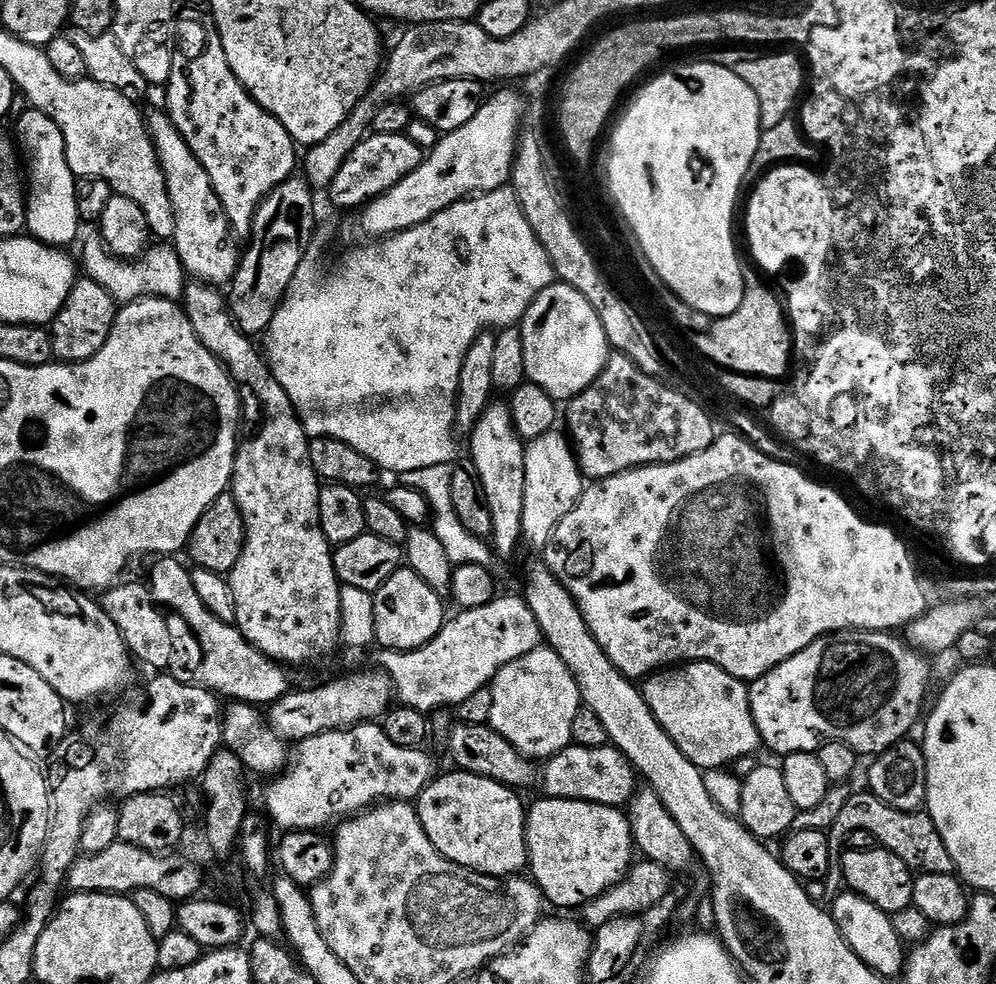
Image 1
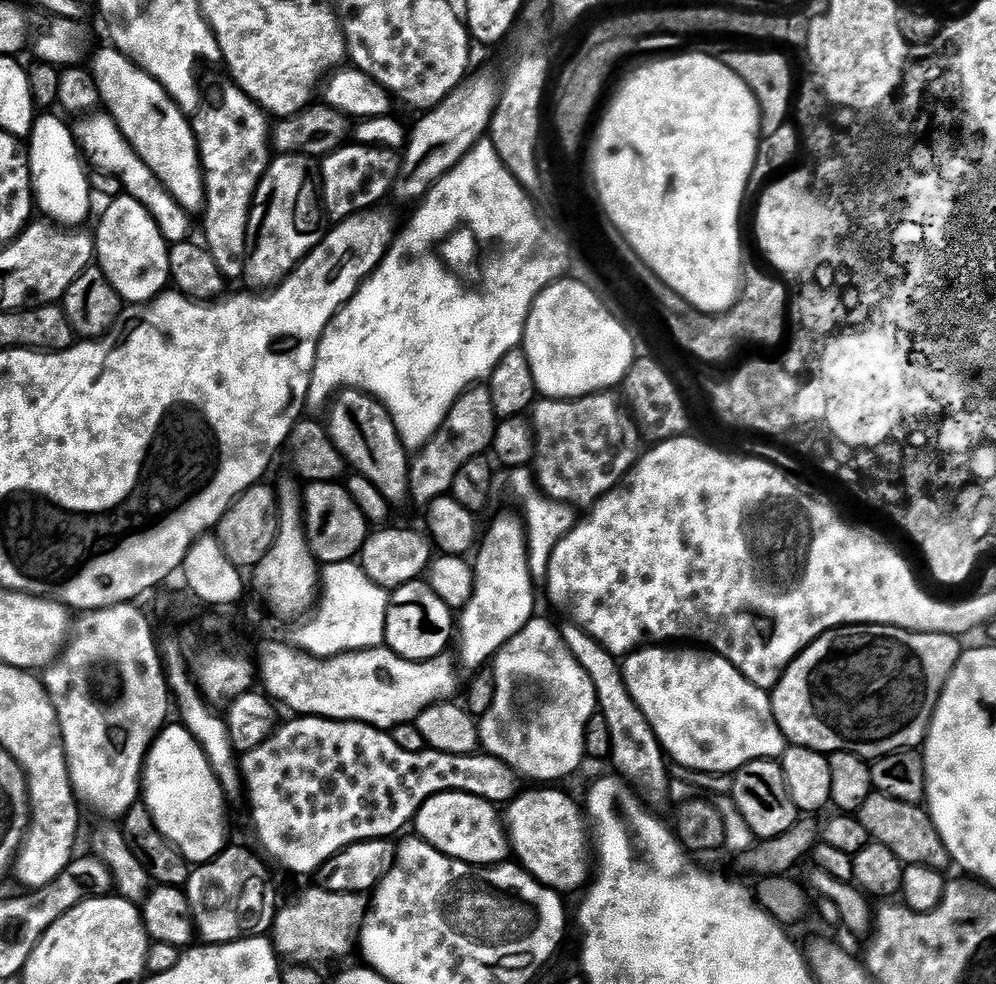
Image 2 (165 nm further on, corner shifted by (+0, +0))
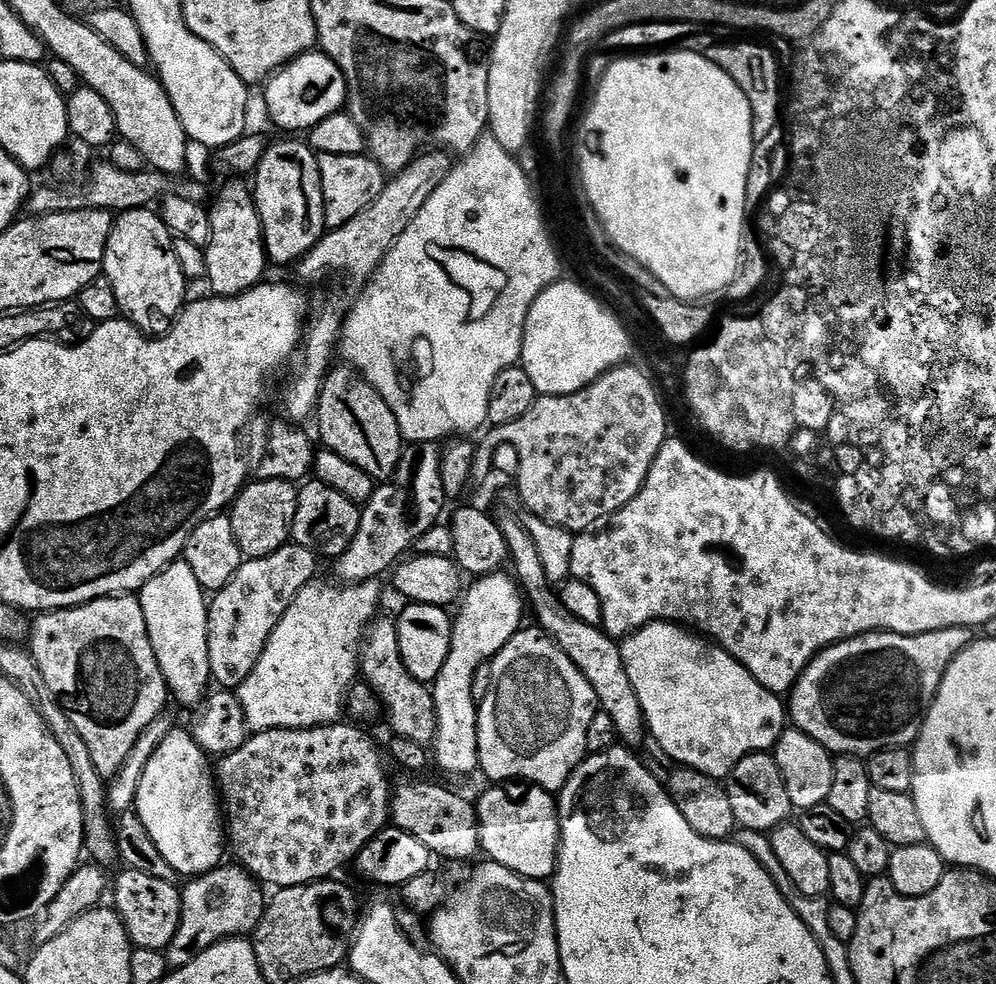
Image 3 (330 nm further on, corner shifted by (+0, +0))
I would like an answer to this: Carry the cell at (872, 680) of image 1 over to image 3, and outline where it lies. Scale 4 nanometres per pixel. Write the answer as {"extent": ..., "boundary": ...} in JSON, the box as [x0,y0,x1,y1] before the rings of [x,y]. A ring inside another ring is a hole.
{"extent":[786,628,974,758],"boundary":[[[947,628],[946,630],[934,630],[926,634],[917,636],[903,636],[897,632],[867,632],[861,636],[855,636],[849,640],[839,640],[836,644],[831,644],[828,648],[823,648],[819,654],[806,666],[806,670],[796,679],[796,684],[792,687],[790,699],[786,704],[786,712],[791,723],[800,732],[810,734],[814,742],[818,742],[827,752],[839,754],[841,756],[859,756],[867,758],[874,752],[881,752],[884,748],[902,748],[915,745],[916,739],[920,737],[920,728],[928,716],[930,706],[940,689],[942,678],[953,660],[963,648],[967,648],[973,643],[974,632],[970,628]]]}

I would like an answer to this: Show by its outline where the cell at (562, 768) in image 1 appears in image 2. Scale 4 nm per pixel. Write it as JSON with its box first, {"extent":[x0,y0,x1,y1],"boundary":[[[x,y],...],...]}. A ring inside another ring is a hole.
{"extent":[242,716,522,873],"boundary":[[[300,716],[292,718],[289,724],[281,723],[276,731],[262,746],[254,750],[243,753],[242,756],[242,784],[246,789],[246,800],[252,803],[252,824],[256,827],[256,834],[260,838],[265,850],[281,864],[288,872],[312,872],[319,873],[320,867],[332,856],[337,856],[343,848],[350,847],[351,844],[361,844],[364,840],[382,840],[392,838],[395,832],[403,833],[404,827],[411,825],[416,819],[418,810],[431,796],[437,796],[443,792],[465,792],[474,794],[478,798],[488,800],[497,806],[507,806],[520,795],[522,791],[521,777],[516,772],[506,766],[498,758],[487,754],[473,754],[463,756],[462,754],[442,754],[425,750],[418,754],[410,754],[410,750],[402,750],[398,742],[383,728],[375,728],[373,724],[360,724],[357,720],[324,720],[321,716]]]}

